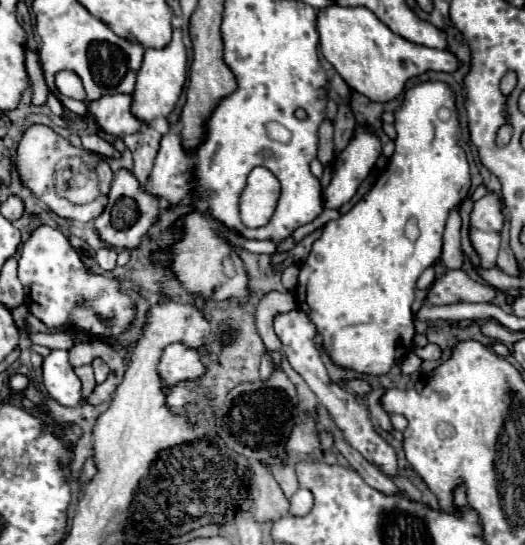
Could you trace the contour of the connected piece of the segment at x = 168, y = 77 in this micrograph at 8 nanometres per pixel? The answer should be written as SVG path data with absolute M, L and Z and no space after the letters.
M173 28L173 38L171 42L157 50L157 48L147 48L145 50L145 58L143 58L143 64L139 68L139 82L135 86L135 94L133 94L133 114L137 118L141 118L143 122L151 122L159 116L167 116L181 92L183 92L183 84L187 80L187 67L188 67L188 55L187 49L183 46L183 40L181 40L181 30L179 28Z

